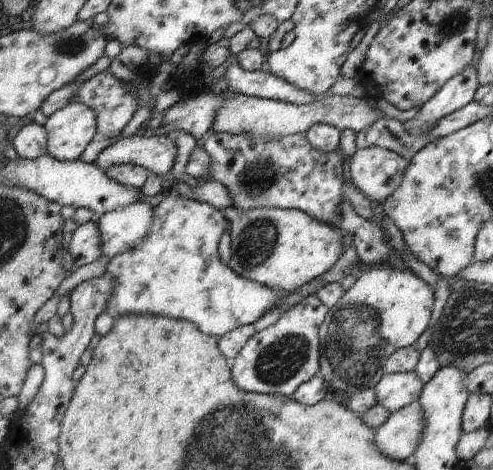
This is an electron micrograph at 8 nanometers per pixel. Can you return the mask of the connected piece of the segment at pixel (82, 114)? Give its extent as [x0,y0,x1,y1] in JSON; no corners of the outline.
[44,103,97,161]

